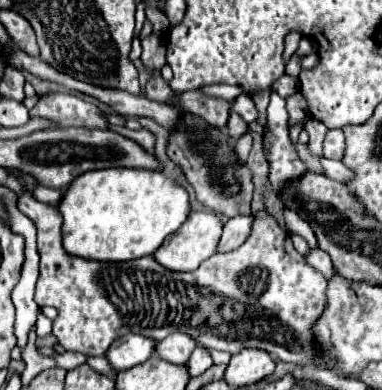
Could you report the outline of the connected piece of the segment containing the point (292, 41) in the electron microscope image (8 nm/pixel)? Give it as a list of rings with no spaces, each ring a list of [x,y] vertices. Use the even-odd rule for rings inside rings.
[[[292,32],[292,34],[288,34],[286,36],[286,50],[284,50],[284,60],[288,62],[290,60],[290,56],[294,54],[294,50],[298,48],[298,42],[300,42],[300,34],[298,32]]]

